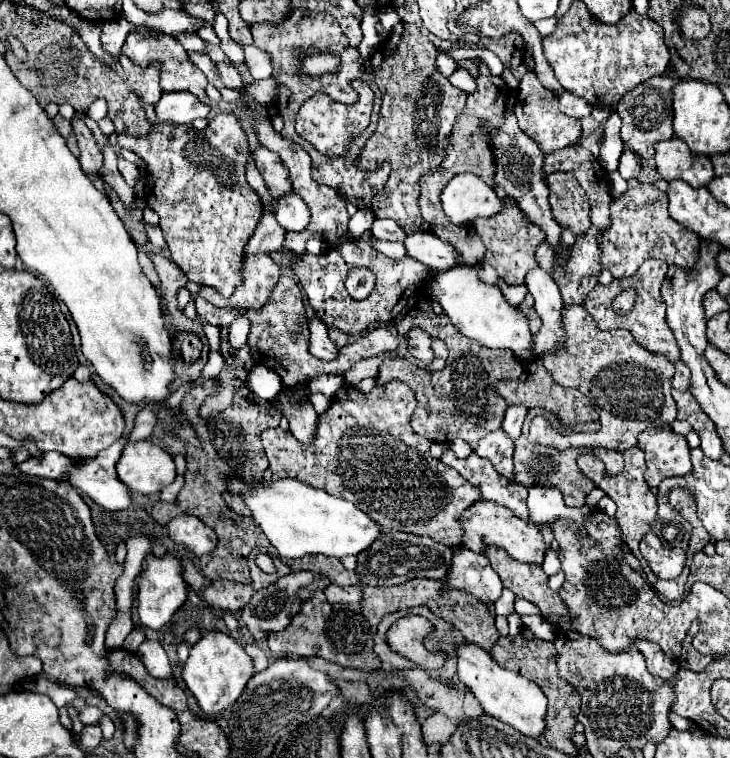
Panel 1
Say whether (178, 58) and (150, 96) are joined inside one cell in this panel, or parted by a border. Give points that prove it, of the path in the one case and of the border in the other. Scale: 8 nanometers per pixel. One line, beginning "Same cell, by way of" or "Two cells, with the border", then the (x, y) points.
Two cells, with the border (121, 55), (125, 55), (132, 63), (144, 68), (150, 67), (152, 63), (160, 63), (160, 87), (163, 92)

